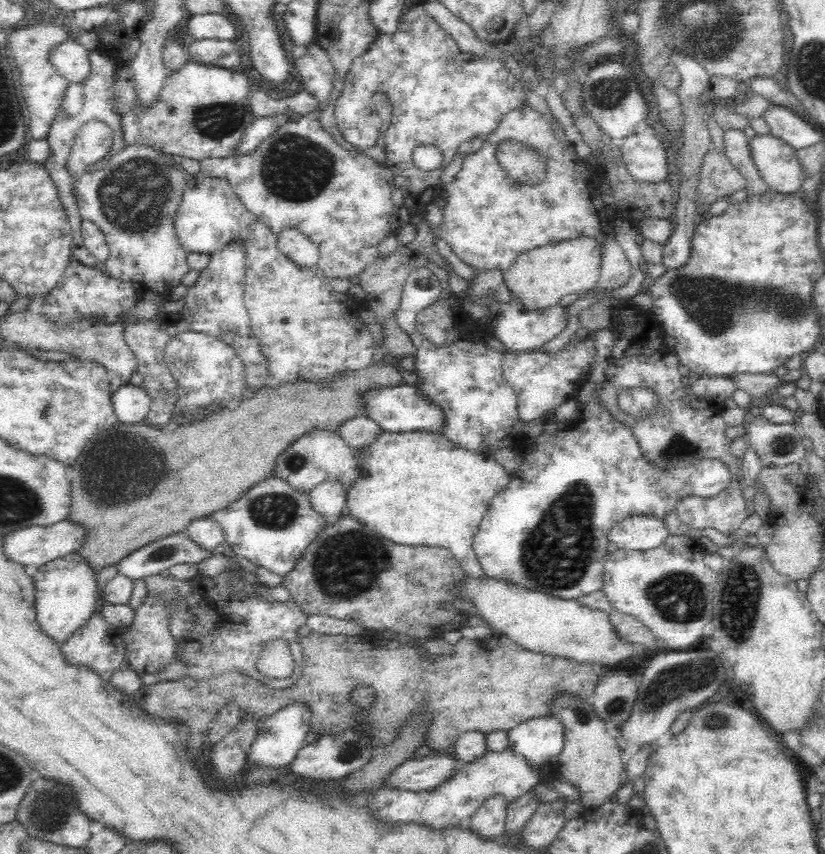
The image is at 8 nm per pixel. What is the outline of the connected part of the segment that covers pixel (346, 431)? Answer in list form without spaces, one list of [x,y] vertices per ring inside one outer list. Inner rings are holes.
[[[360,415],[349,418],[340,427],[337,433],[347,445],[357,450],[364,445],[374,442],[374,439],[382,432],[382,427],[372,416]]]

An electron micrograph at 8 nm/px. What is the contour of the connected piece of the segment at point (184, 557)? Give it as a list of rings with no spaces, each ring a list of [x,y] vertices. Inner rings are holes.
[[[182,531],[158,537],[156,540],[137,548],[118,563],[118,573],[136,580],[150,575],[158,575],[161,570],[170,568],[175,564],[198,564],[208,560],[208,558],[212,558],[212,556],[216,556],[216,554],[221,554],[224,558],[232,558],[234,556],[232,551],[230,546],[229,548],[228,545],[226,546],[226,540],[222,541],[216,548],[209,549],[202,547],[201,544],[190,539],[185,531]]]

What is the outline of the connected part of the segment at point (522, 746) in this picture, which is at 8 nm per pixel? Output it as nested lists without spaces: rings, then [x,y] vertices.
[[[556,716],[528,719],[507,731],[509,746],[541,768],[545,775],[558,771],[565,733],[564,721]]]

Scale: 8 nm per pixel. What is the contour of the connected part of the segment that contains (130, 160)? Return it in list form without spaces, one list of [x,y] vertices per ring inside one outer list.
[[[128,144],[93,171],[85,171],[82,176],[73,176],[77,204],[82,219],[98,224],[106,236],[110,247],[110,259],[101,268],[108,276],[127,282],[136,292],[154,292],[168,299],[169,292],[180,284],[181,278],[190,268],[186,263],[189,252],[180,244],[175,234],[175,219],[182,202],[182,194],[187,183],[187,172],[172,159],[173,155],[154,150],[147,144]]]

